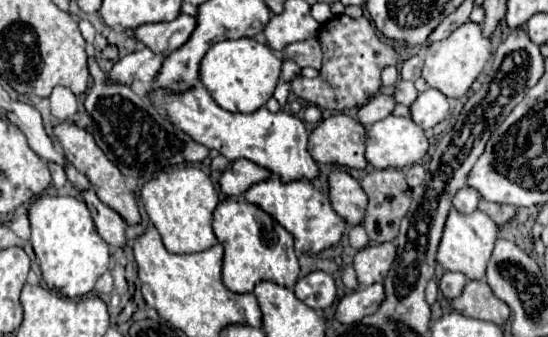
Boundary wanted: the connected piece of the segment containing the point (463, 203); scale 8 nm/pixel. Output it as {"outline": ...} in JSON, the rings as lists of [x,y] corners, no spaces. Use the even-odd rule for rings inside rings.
{"outline":[[[464,187],[464,189],[460,189],[460,193],[456,193],[456,197],[452,199],[452,205],[454,205],[454,209],[458,213],[468,215],[468,213],[474,213],[478,209],[478,199],[480,197],[478,197],[478,193],[474,189]]]}

